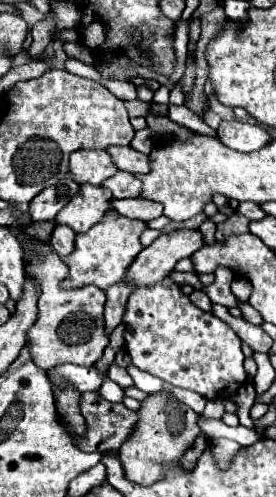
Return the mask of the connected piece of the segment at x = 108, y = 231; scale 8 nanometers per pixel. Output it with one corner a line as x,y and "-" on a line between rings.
108,212
108,214
116,214
116,218
108,216
102,224
92,226
88,232
76,234
74,252
66,256
66,260
62,260
68,266
68,276
62,280
62,288
82,288
94,284
106,290
110,284
124,278
128,266
142,250
140,234
146,230
146,222
130,220
126,216
120,216
118,212

